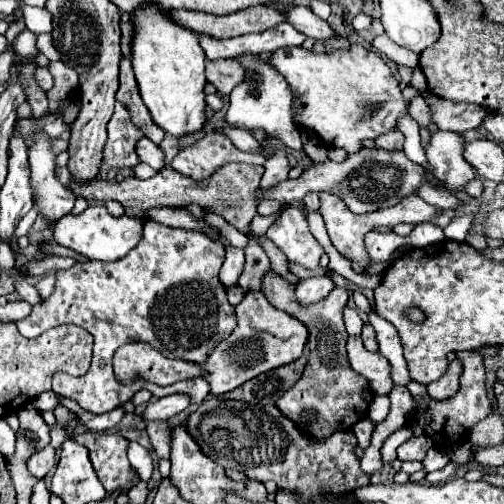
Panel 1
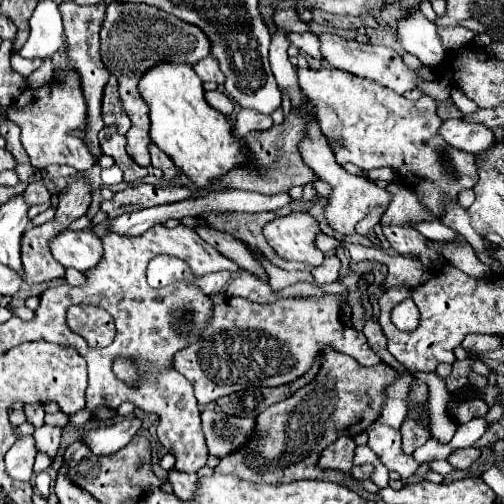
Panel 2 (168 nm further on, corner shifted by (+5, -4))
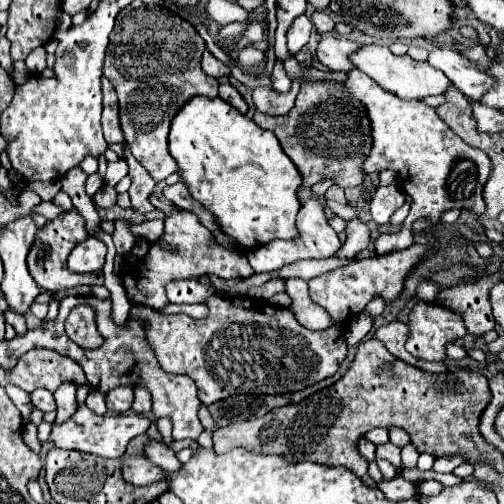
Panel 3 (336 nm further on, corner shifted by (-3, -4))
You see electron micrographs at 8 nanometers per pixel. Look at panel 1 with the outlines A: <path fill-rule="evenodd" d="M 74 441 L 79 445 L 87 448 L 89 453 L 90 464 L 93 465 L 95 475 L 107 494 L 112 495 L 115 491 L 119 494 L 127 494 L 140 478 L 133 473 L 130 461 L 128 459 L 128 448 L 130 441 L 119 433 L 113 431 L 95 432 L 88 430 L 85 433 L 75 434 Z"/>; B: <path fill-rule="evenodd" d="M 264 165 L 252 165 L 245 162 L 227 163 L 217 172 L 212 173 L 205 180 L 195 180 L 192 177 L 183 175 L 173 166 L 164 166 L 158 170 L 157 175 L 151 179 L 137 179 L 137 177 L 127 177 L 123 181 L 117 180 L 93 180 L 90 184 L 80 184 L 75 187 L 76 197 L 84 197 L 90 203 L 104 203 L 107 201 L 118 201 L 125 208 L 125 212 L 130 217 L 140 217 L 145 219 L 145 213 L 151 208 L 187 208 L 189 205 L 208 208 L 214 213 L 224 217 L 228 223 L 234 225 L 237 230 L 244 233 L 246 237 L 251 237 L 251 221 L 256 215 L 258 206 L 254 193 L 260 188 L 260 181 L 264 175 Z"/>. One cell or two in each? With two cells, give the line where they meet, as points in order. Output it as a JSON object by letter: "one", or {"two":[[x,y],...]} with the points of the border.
{"A":"one","B":"one"}

